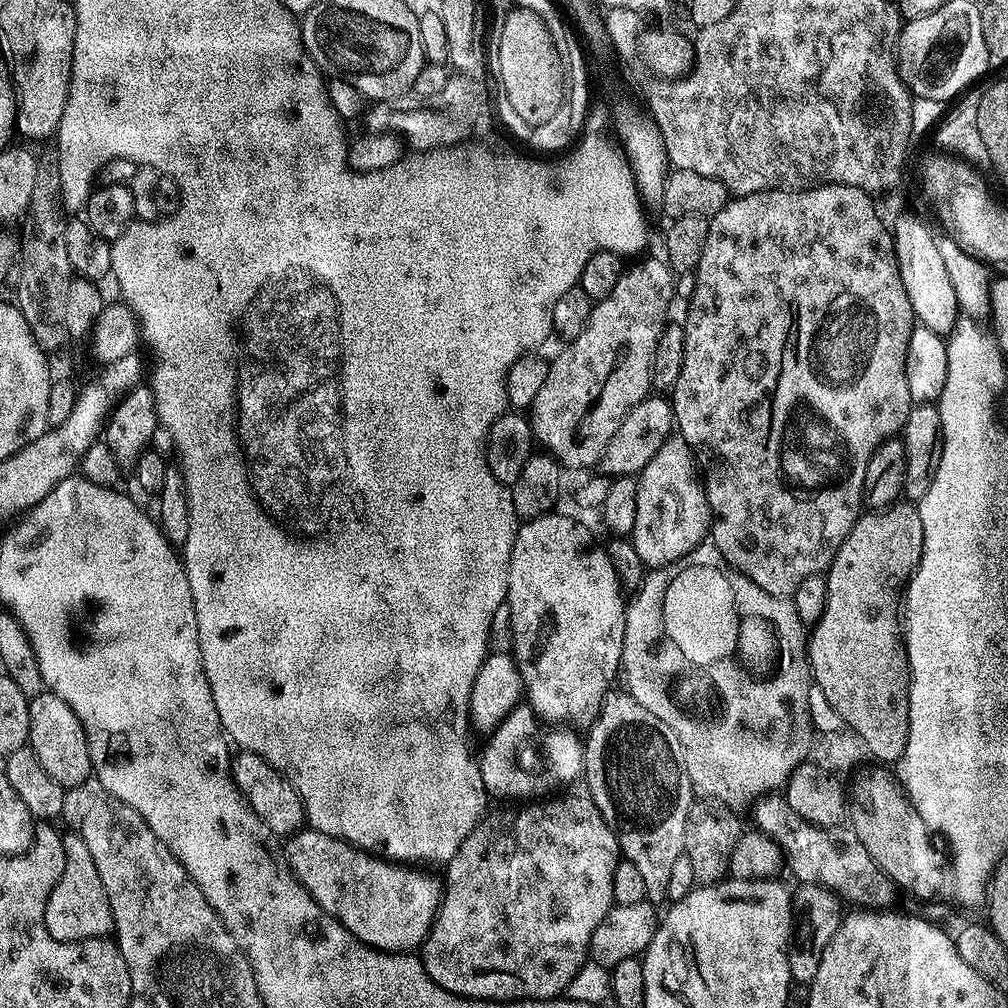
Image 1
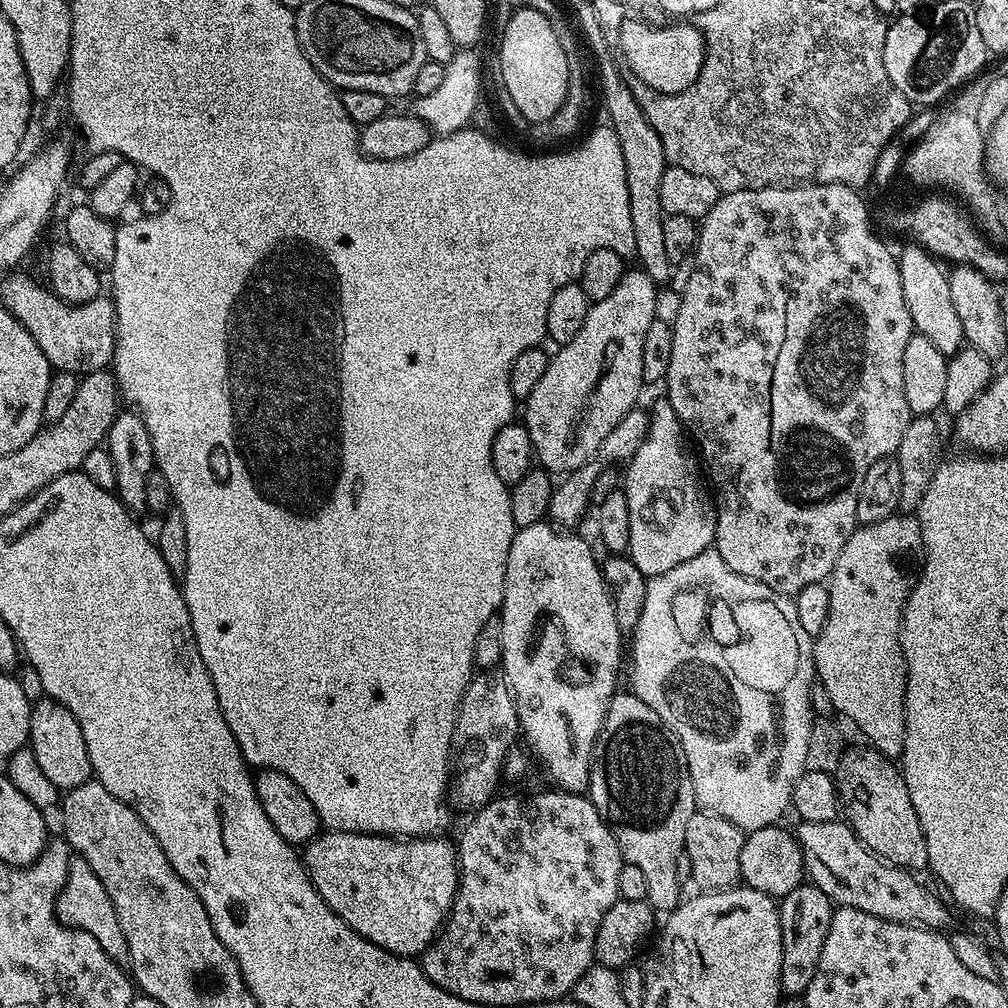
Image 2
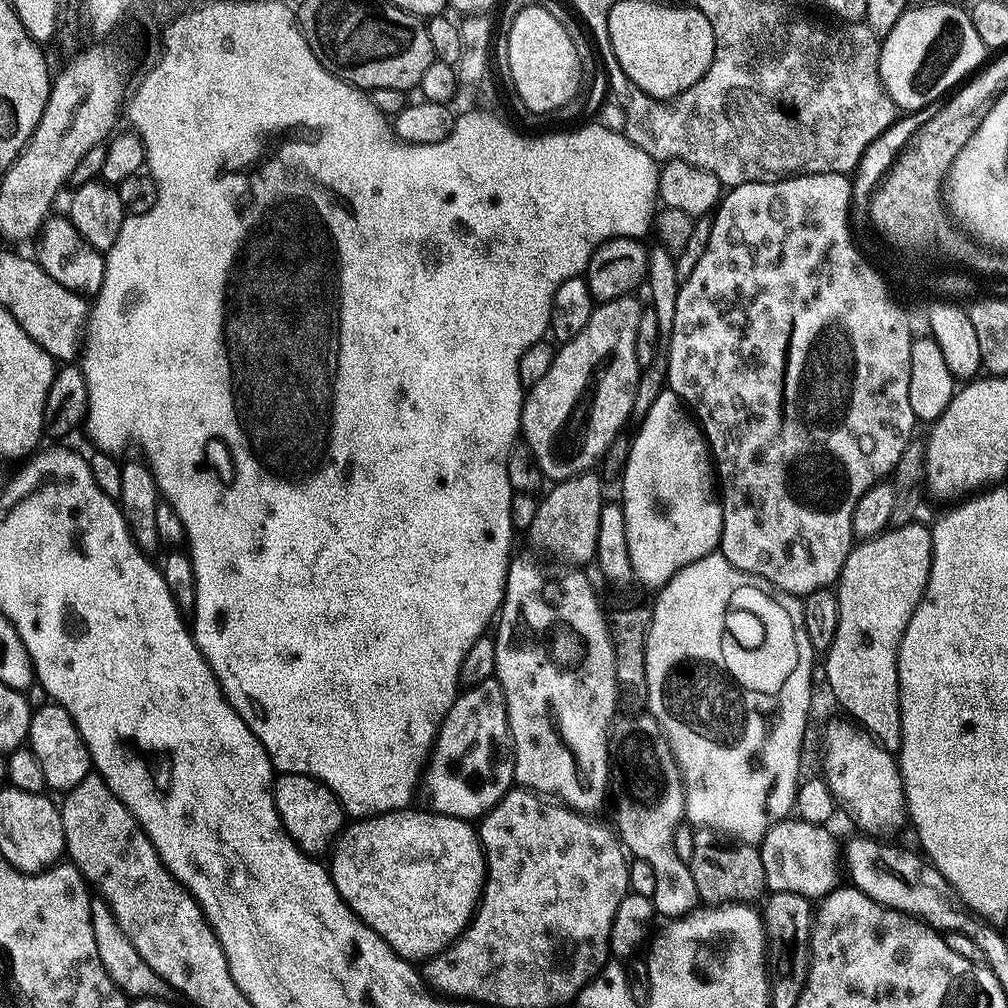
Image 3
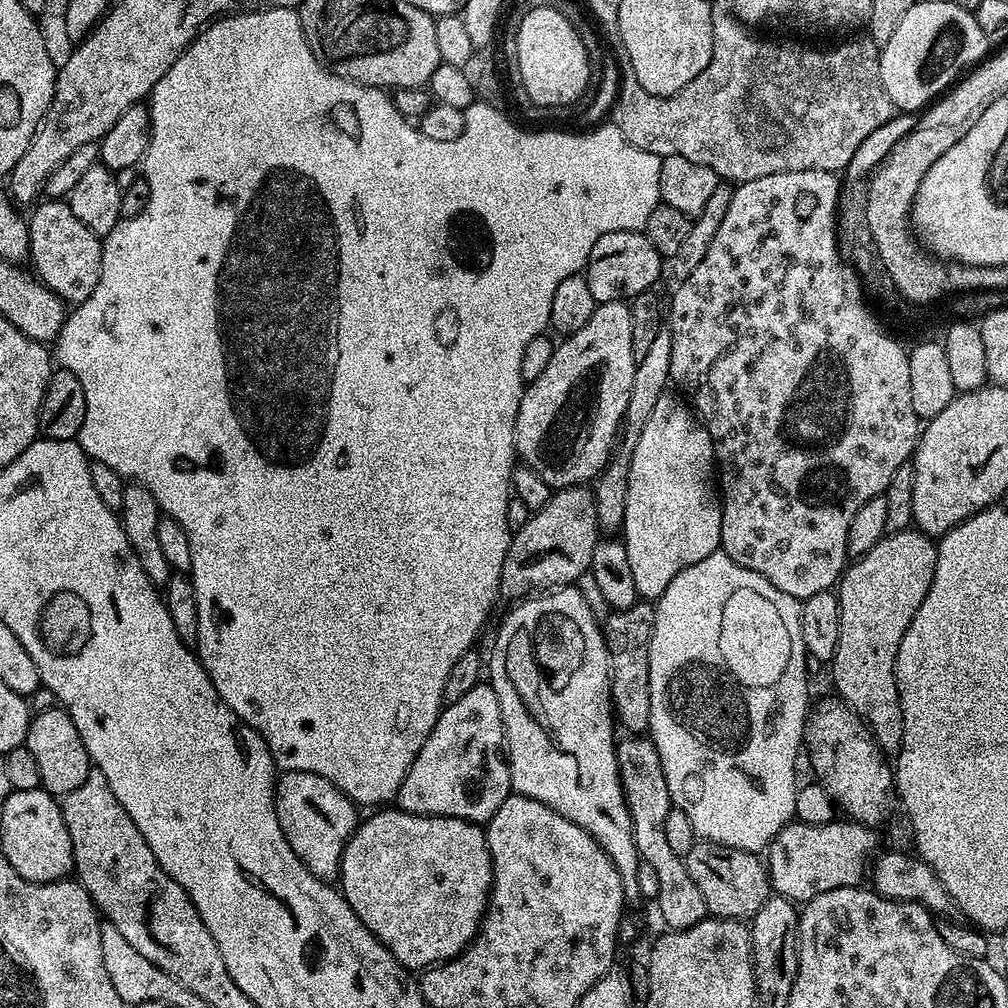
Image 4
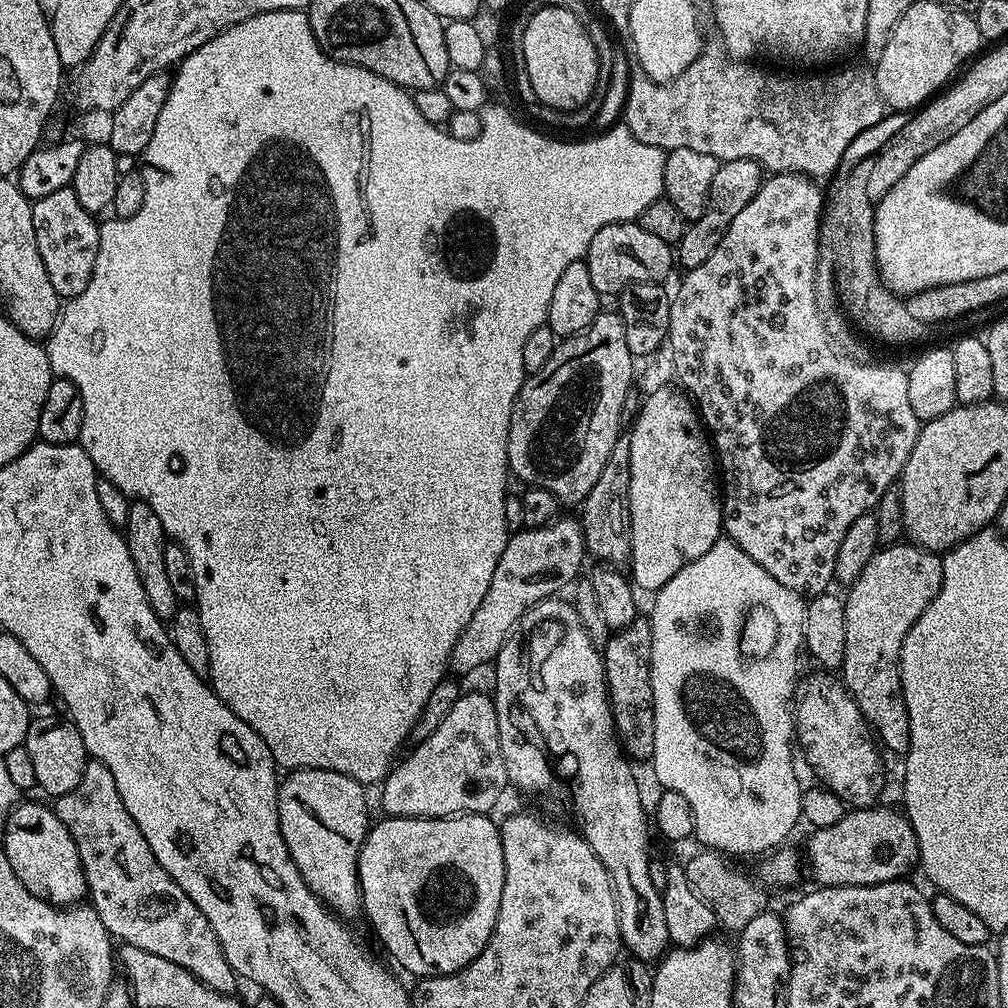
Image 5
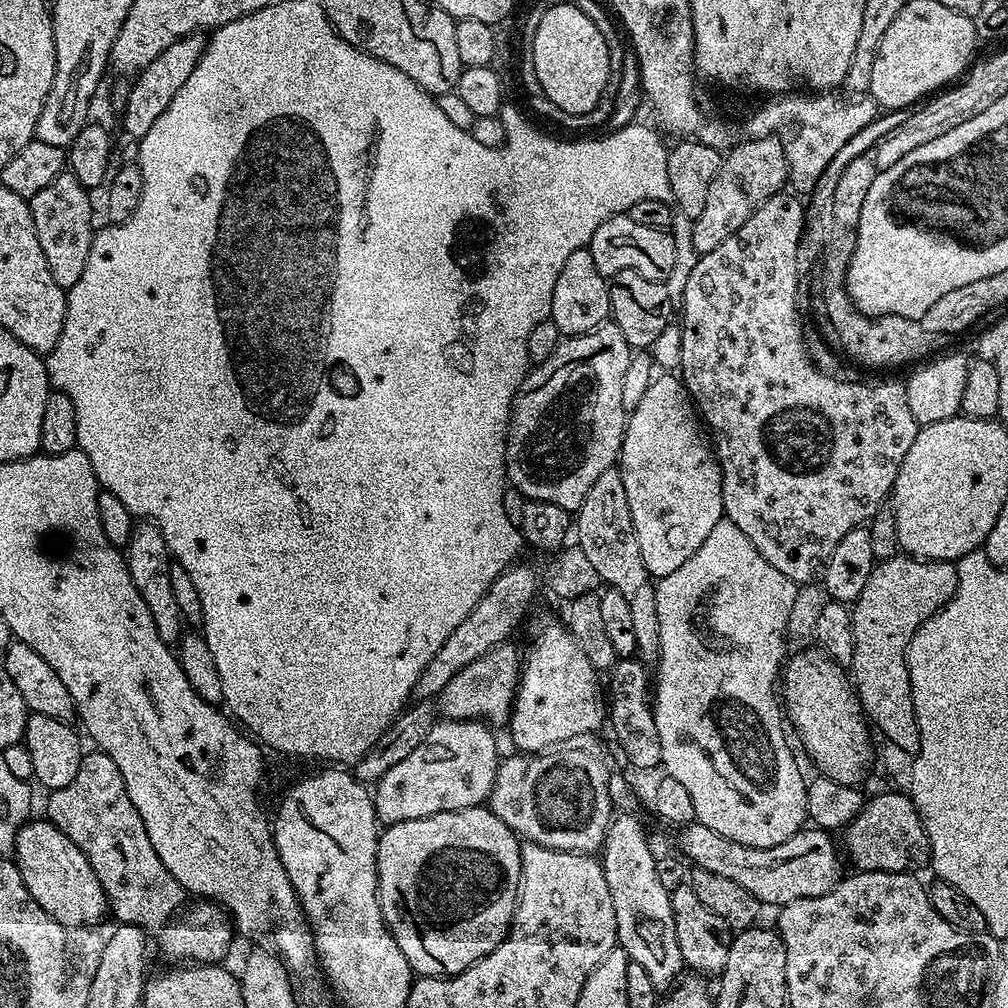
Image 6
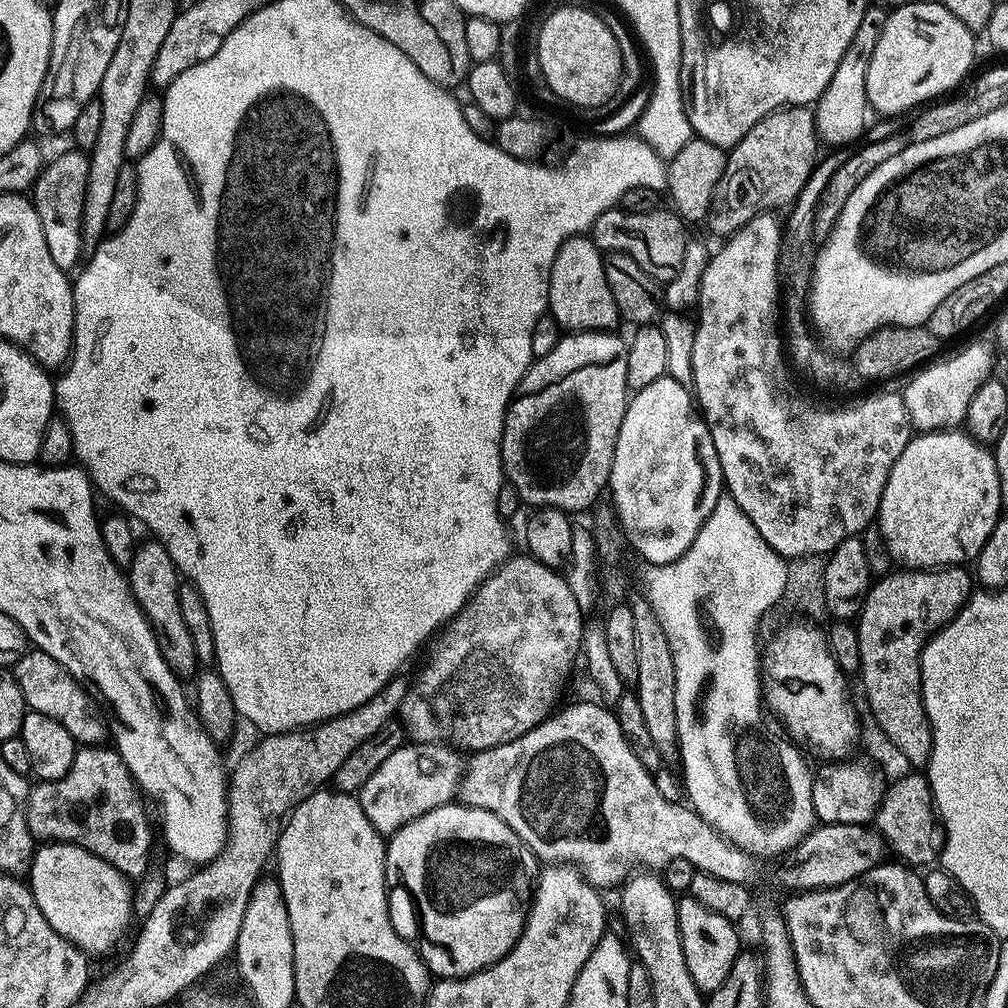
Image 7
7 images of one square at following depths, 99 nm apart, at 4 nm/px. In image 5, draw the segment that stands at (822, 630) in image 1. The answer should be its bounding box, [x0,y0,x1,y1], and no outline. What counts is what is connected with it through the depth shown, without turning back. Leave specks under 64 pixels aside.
[842,542,943,753]

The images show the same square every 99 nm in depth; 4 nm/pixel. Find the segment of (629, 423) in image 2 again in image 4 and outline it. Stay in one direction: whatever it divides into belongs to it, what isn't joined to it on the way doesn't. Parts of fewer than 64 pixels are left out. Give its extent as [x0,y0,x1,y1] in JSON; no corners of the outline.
[499,485,600,600]

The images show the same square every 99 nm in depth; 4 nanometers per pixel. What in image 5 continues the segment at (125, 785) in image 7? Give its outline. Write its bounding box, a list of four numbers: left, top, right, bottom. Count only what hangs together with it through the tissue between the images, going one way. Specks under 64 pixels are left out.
[54,759,236,993]

